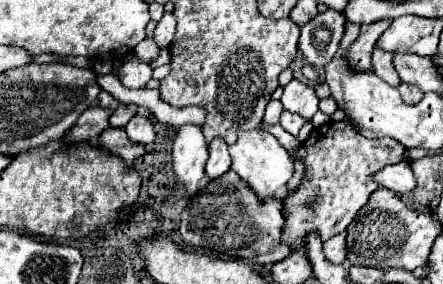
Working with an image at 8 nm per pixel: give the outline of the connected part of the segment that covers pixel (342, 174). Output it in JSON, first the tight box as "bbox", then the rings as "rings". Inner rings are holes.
{"bbox":[283,119,405,251],"rings":[[[349,119],[329,121],[319,129],[313,129],[309,139],[301,143],[297,157],[301,157],[309,169],[301,189],[295,195],[283,199],[287,211],[287,225],[283,241],[291,245],[293,251],[307,251],[299,247],[299,239],[307,237],[311,231],[319,231],[323,241],[347,229],[359,209],[369,201],[371,193],[379,189],[373,175],[393,163],[403,159],[405,147],[391,137],[367,139],[357,129],[353,129]]]}

